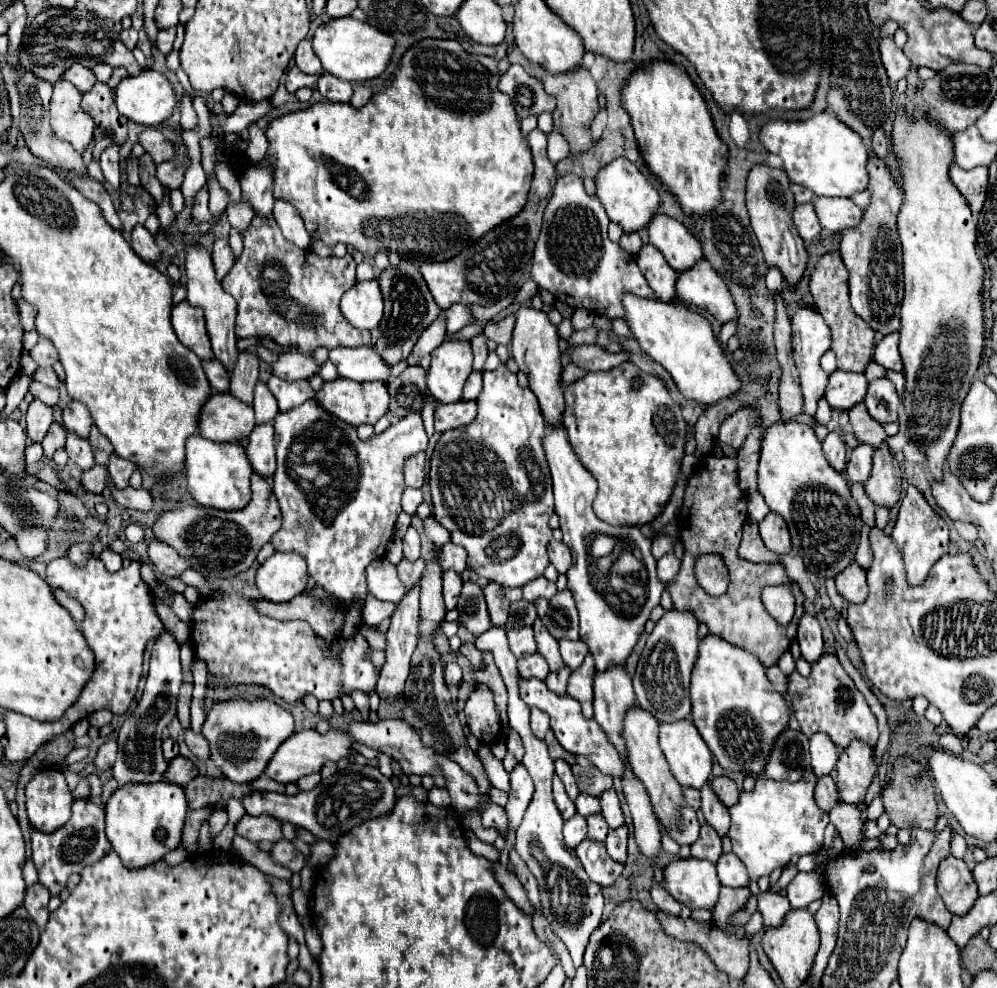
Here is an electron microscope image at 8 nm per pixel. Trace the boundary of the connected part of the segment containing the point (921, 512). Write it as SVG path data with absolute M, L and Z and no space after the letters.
M908 486L906 496L900 500L900 512L898 512L898 518L896 518L896 524L894 524L894 530L890 536L892 536L894 544L898 546L898 550L902 552L908 586L920 586L926 580L932 564L948 552L946 522L930 508L930 504L922 496L922 492L914 486Z

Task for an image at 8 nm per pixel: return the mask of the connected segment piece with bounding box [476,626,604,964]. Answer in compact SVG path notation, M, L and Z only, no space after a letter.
M492 626L488 632L476 638L476 648L478 650L490 650L494 654L494 662L502 672L502 678L506 682L510 700L508 700L508 720L510 728L516 730L524 742L524 760L522 764L530 772L534 780L534 796L530 806L524 812L524 818L516 830L516 852L520 858L528 864L530 872L534 874L540 890L540 906L542 906L542 916L548 920L552 926L554 934L566 944L570 958L574 964L582 964L584 948L588 944L590 934L600 926L602 922L602 892L596 882L588 878L584 872L576 852L568 848L562 840L562 816L552 800L552 774L554 774L554 762L548 756L546 742L538 740L528 724L530 718L530 708L524 704L518 696L518 670L516 670L516 658L510 652L506 630Z

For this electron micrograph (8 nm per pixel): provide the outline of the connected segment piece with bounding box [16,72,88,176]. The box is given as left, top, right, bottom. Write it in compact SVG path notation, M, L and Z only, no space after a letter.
M18 72L16 88L22 94L20 96L20 106L28 108L28 118L20 120L20 130L22 130L22 134L26 138L26 146L32 150L32 154L42 158L42 160L52 162L54 166L62 168L64 172L74 172L74 174L80 174L80 176L88 176L86 166L82 162L82 156L68 142L58 140L54 136L54 132L50 130L50 124L48 124L48 102L50 102L50 96L52 96L52 84L32 76L32 72Z

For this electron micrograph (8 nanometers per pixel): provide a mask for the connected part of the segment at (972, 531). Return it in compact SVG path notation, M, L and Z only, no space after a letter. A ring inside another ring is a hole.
M958 520L955 521L955 526L958 532L962 532L962 535L966 536L966 540L971 543L975 543L977 540L978 532L976 527L971 522L962 522Z

